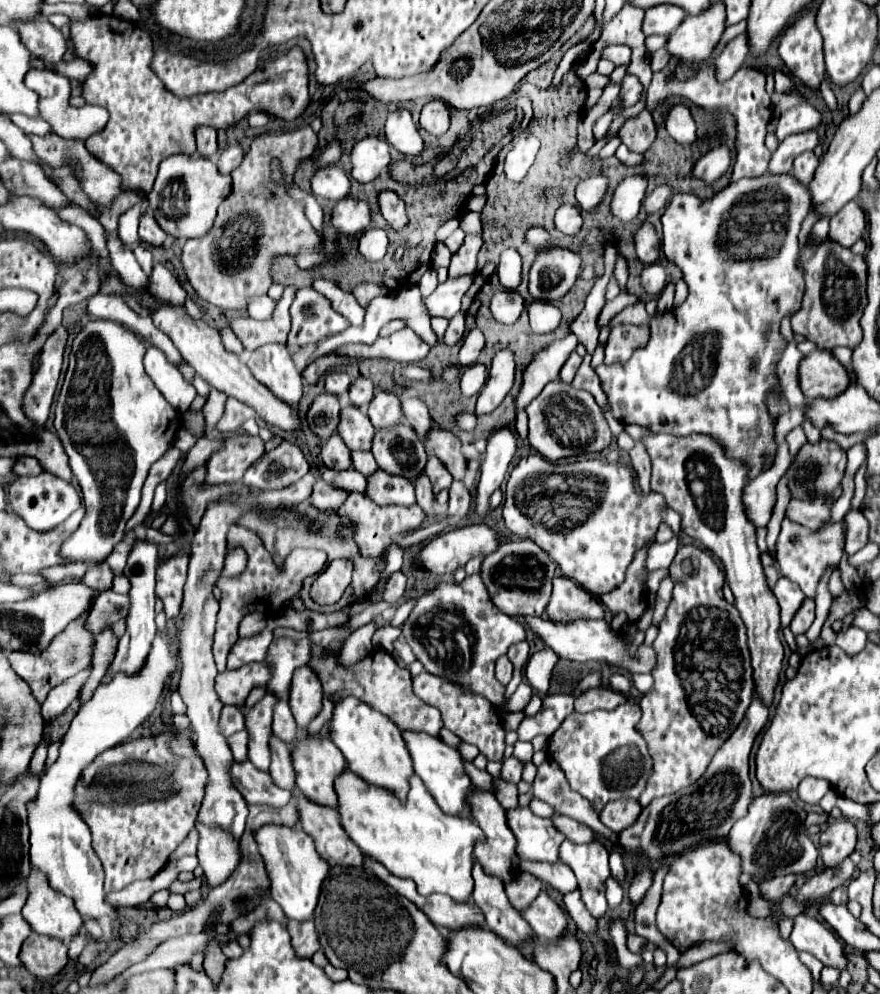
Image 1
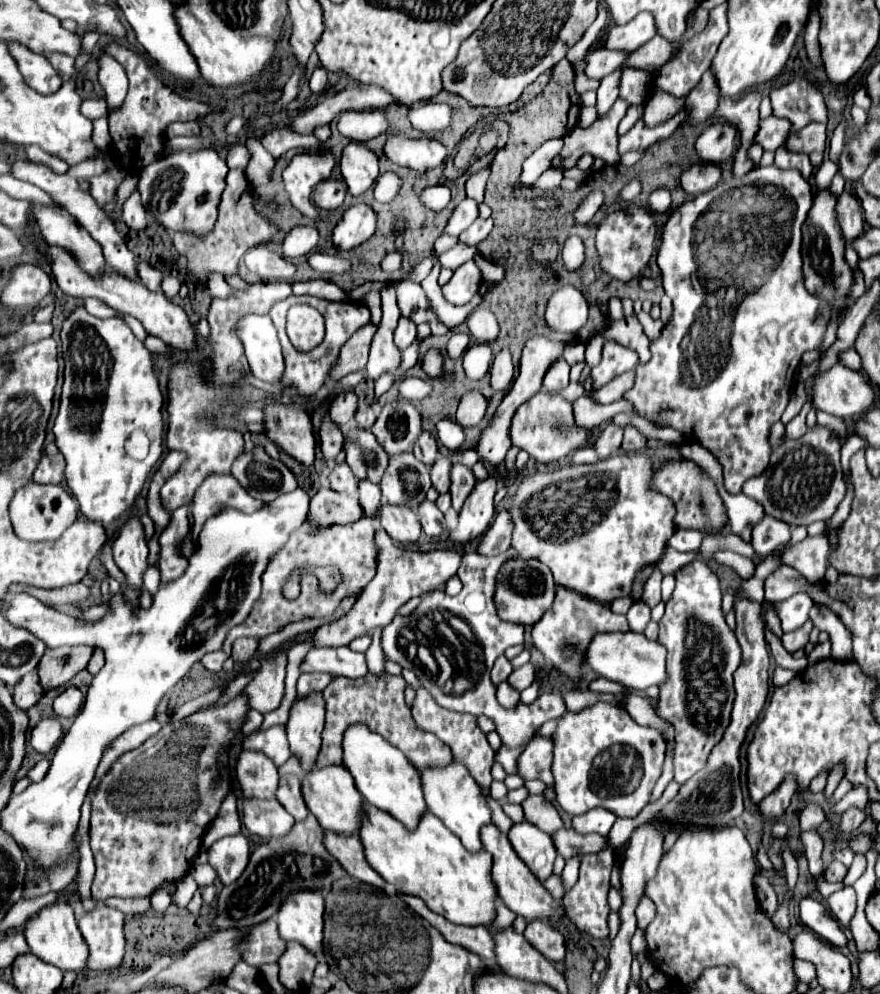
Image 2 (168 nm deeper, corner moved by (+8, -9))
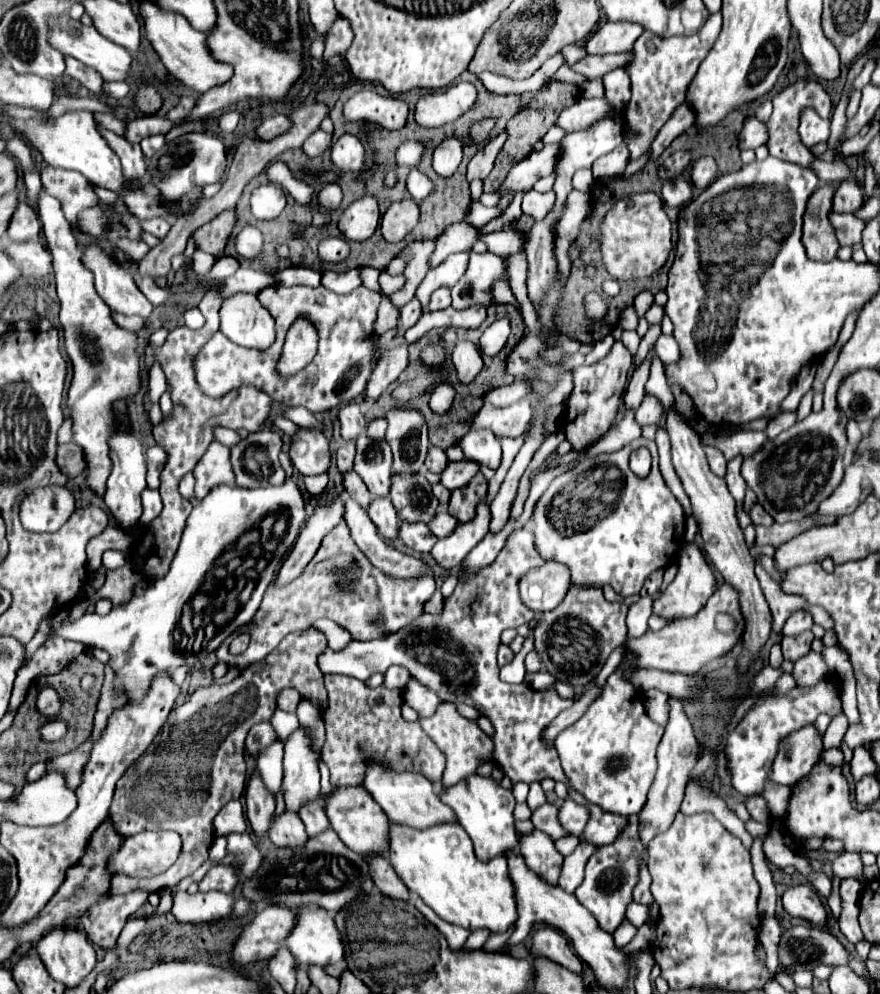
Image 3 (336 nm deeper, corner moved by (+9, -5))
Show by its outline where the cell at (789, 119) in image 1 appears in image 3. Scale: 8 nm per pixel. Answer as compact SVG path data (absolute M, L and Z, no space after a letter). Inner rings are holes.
M749 117L743 123L743 129L739 133L739 149L757 149L759 145L765 145L769 139L767 123L759 121L757 117Z

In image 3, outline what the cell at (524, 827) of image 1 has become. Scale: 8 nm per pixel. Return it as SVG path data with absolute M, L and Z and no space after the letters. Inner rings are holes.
M537 829L527 835L521 835L521 855L531 871L535 871L547 883L557 885L563 865L563 855L555 849L553 839L549 835Z

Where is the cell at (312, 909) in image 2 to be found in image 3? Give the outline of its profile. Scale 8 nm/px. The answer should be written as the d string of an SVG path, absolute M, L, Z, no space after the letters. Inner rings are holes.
M317 905L297 907L297 927L285 939L287 949L303 965L329 965L343 959L343 941L333 917Z

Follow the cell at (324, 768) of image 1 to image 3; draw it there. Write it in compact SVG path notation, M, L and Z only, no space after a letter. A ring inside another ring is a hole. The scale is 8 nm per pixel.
M345 787L345 791L333 789L333 795L325 799L323 809L329 817L331 827L339 835L339 839L355 853L361 855L373 855L373 853L387 853L387 825L389 819L383 813L383 809L375 803L375 799L363 789L363 787Z

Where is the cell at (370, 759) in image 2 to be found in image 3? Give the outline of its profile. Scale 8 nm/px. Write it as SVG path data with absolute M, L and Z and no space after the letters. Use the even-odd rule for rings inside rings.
M369 767L369 771L365 771L365 789L381 805L391 823L409 825L415 829L427 829L437 823L455 821L453 811L449 811L449 807L441 803L433 783L425 779L421 773L409 773L409 771L401 773L401 771L385 771L385 767Z

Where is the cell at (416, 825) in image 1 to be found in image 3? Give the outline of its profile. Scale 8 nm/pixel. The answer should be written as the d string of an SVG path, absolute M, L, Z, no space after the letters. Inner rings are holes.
M437 823L421 831L397 825L389 833L387 859L405 887L417 893L447 923L469 927L471 931L489 929L503 933L517 921L507 859L497 857L489 863L481 863L473 853L469 835L459 823Z

